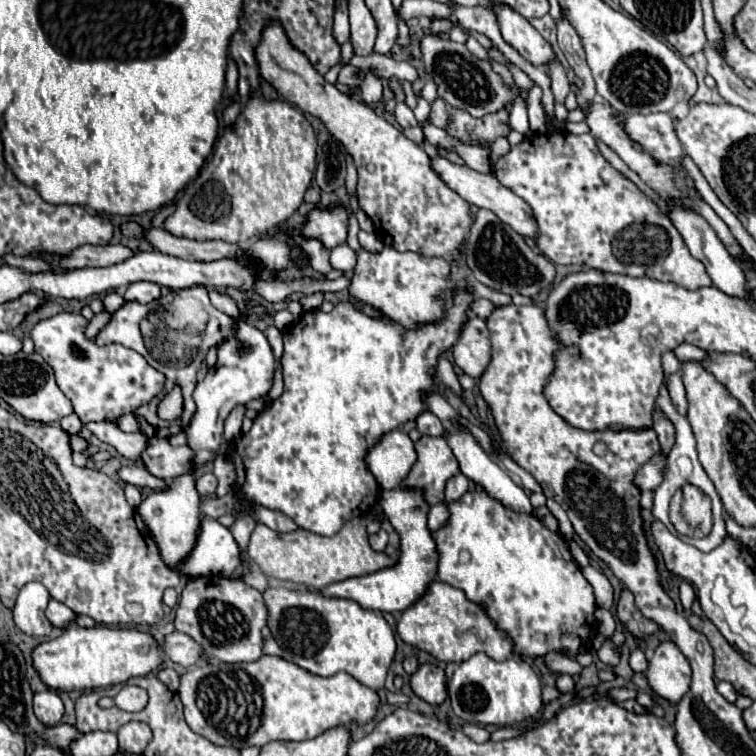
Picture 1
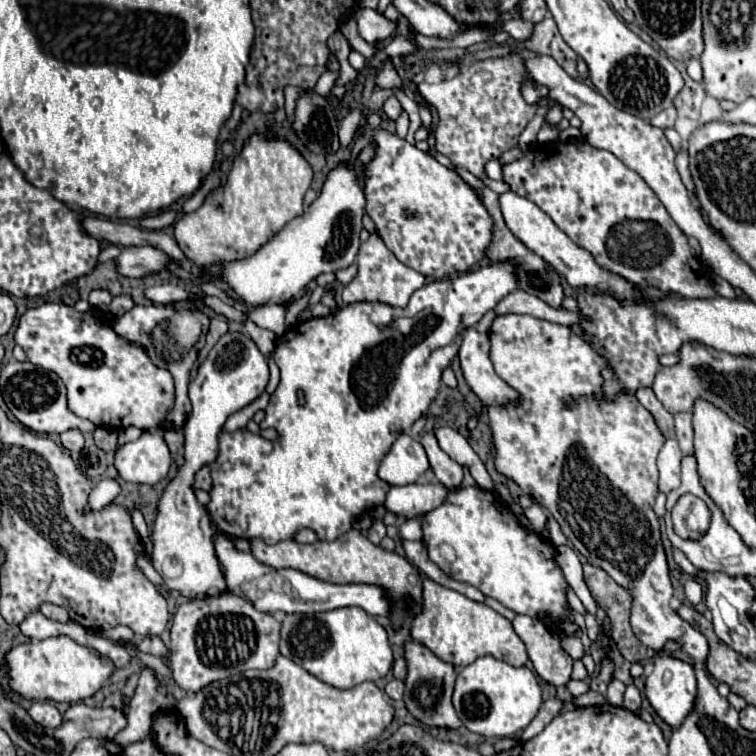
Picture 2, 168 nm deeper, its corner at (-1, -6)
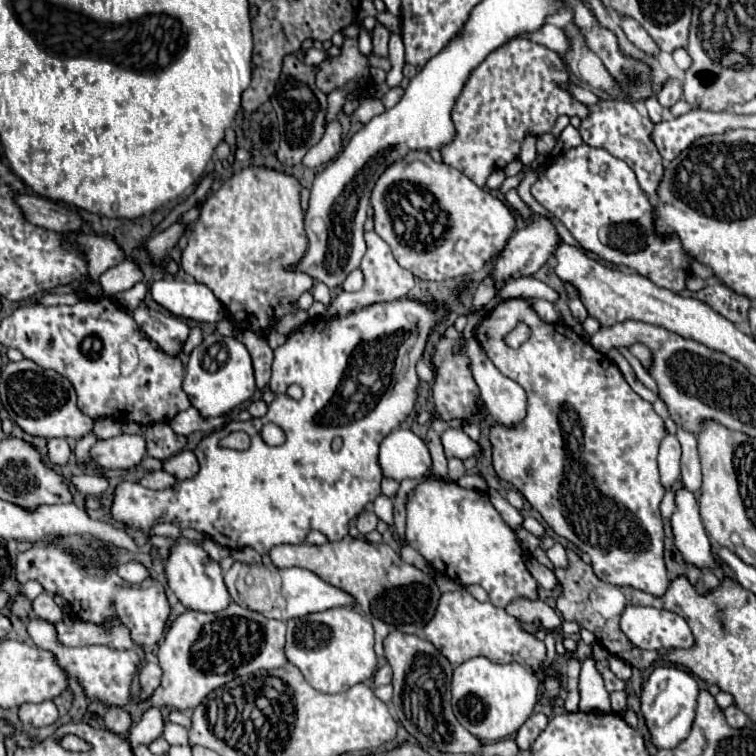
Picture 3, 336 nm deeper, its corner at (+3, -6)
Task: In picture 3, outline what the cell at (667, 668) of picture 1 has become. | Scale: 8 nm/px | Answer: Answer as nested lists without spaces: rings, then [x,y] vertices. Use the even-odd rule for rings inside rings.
[[[656,666],[648,680],[644,682],[640,702],[642,714],[646,718],[646,726],[652,734],[652,742],[658,748],[670,748],[682,742],[686,734],[690,734],[690,726],[696,712],[696,698],[698,698],[698,684],[694,676],[686,670],[676,666]]]

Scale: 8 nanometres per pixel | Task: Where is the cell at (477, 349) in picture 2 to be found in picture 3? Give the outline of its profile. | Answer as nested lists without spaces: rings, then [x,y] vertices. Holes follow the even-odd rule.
[[[476,338],[468,340],[466,358],[470,360],[470,372],[472,372],[472,378],[474,378],[476,386],[478,386],[478,390],[480,390],[480,400],[484,402],[488,414],[496,422],[500,422],[504,426],[518,424],[526,416],[526,392],[524,392],[524,388],[518,382],[514,382],[510,378],[504,378],[500,374],[500,370],[490,362],[490,358],[486,356],[486,352],[482,350],[482,346],[480,346],[480,342]]]

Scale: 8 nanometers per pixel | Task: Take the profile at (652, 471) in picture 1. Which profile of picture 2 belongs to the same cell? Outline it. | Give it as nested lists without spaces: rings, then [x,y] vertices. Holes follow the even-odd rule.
[[[670,438],[666,440],[666,444],[662,446],[660,454],[658,454],[658,470],[660,470],[660,492],[668,494],[670,490],[680,486],[680,462],[682,462],[682,454],[680,454],[680,446],[678,440]]]

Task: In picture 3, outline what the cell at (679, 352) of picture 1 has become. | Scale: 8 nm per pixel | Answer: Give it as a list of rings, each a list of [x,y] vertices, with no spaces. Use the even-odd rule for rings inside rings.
[[[632,344],[630,352],[642,362],[642,366],[644,366],[646,372],[652,370],[652,352],[650,352],[650,348],[646,344]]]

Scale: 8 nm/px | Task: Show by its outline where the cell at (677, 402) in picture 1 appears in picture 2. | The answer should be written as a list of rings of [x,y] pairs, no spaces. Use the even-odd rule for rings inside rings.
[[[680,412],[674,416],[676,420],[676,440],[680,442],[682,454],[692,456],[694,454],[694,430],[692,430],[692,416],[688,412]]]

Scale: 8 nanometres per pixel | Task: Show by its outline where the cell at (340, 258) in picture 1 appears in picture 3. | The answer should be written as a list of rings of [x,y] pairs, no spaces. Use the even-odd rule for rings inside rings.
[[[354,270],[348,274],[348,278],[342,284],[342,290],[360,290],[362,288],[362,272]]]

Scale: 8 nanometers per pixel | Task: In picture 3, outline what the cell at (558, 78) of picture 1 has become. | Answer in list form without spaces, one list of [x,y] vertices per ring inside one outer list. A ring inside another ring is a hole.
[[[528,134],[520,148],[520,162],[528,166],[534,160],[536,160],[536,134]]]

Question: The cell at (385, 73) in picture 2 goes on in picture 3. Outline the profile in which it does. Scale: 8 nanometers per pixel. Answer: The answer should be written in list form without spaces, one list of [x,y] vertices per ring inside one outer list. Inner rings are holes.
[[[376,24],[376,28],[372,30],[372,44],[374,44],[372,54],[380,56],[380,58],[388,56],[388,36],[390,36],[390,32],[382,24]]]

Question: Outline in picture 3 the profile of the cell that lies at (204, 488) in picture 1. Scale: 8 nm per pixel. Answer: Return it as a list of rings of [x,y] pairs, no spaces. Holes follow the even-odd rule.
[[[180,452],[176,454],[174,458],[170,458],[168,462],[164,462],[164,470],[170,472],[172,476],[176,476],[178,480],[188,480],[188,478],[194,478],[200,470],[198,466],[198,460],[194,456],[194,452]]]

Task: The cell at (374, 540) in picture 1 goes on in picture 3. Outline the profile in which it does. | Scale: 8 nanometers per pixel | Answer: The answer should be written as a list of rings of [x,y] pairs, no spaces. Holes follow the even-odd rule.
[[[362,512],[362,514],[358,516],[356,528],[358,528],[360,534],[368,534],[368,532],[376,530],[376,524],[378,524],[378,518],[376,518],[374,512]]]

